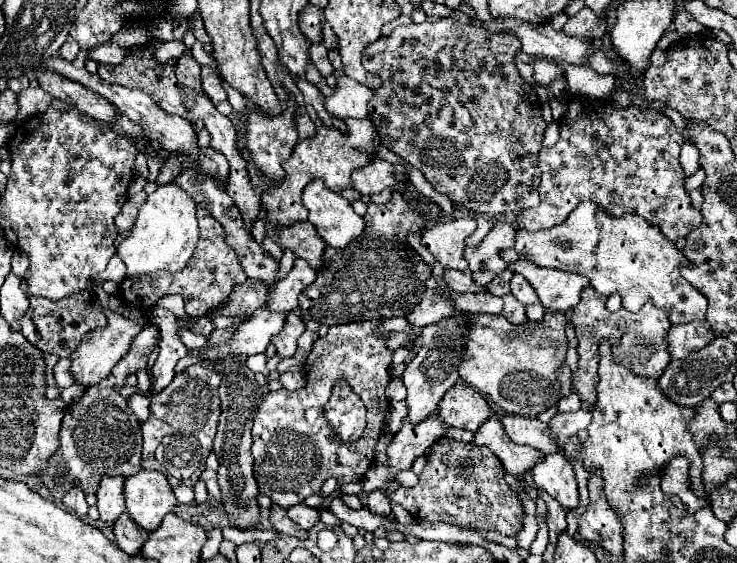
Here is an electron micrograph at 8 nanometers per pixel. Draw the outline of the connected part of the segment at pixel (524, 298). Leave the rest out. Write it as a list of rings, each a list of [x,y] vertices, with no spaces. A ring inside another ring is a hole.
[[[519,273],[513,275],[511,279],[511,293],[523,303],[523,305],[529,305],[529,303],[537,303],[537,293],[535,289],[531,289],[531,283],[527,283],[527,279]]]

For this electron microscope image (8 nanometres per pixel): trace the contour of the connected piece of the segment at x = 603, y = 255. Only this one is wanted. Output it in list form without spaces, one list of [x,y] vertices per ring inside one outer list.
[[[581,201],[579,207],[571,211],[571,215],[557,227],[535,233],[517,229],[515,245],[505,249],[501,257],[505,263],[525,259],[539,267],[581,273],[589,277],[591,287],[597,293],[619,293],[627,311],[639,311],[651,299],[655,307],[669,311],[671,325],[683,325],[695,319],[705,321],[709,303],[707,297],[681,275],[681,269],[689,267],[691,263],[673,241],[669,241],[663,233],[659,233],[659,229],[647,225],[643,217],[637,215],[611,217],[605,215],[595,203]]]

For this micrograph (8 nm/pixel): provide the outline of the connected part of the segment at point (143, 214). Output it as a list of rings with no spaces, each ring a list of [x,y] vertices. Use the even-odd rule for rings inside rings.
[[[175,183],[159,185],[157,191],[151,193],[147,197],[147,203],[141,207],[131,235],[117,247],[117,255],[127,265],[127,275],[141,277],[157,269],[181,271],[193,257],[195,247],[199,243],[195,211],[197,203],[179,185]]]

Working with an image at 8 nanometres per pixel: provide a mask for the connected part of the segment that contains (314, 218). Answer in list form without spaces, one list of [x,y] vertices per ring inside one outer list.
[[[315,179],[303,189],[303,205],[309,209],[309,223],[315,225],[321,239],[331,247],[347,247],[347,243],[359,237],[365,229],[365,221],[353,211],[351,203],[343,199],[339,193],[331,191],[321,179]]]

